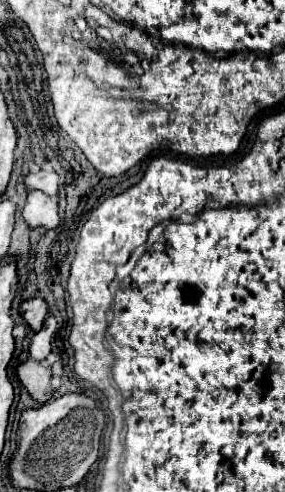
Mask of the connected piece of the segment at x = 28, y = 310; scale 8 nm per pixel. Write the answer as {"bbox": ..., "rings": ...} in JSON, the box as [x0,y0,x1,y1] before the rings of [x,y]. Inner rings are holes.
{"bbox":[21,298,49,332],"rings":[[[29,298],[21,304],[21,312],[23,312],[23,318],[29,322],[29,326],[37,332],[43,328],[43,322],[49,314],[49,306],[43,298]]]}

